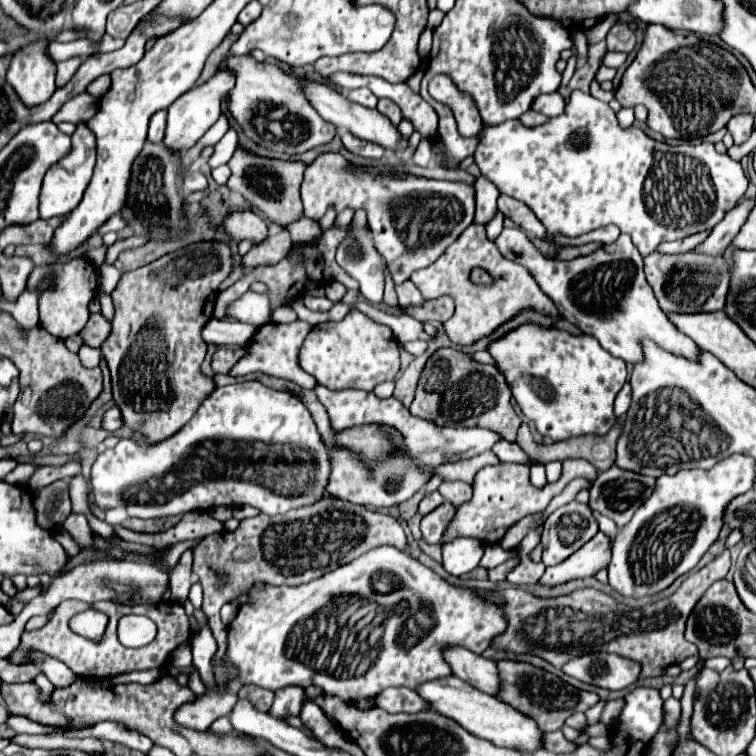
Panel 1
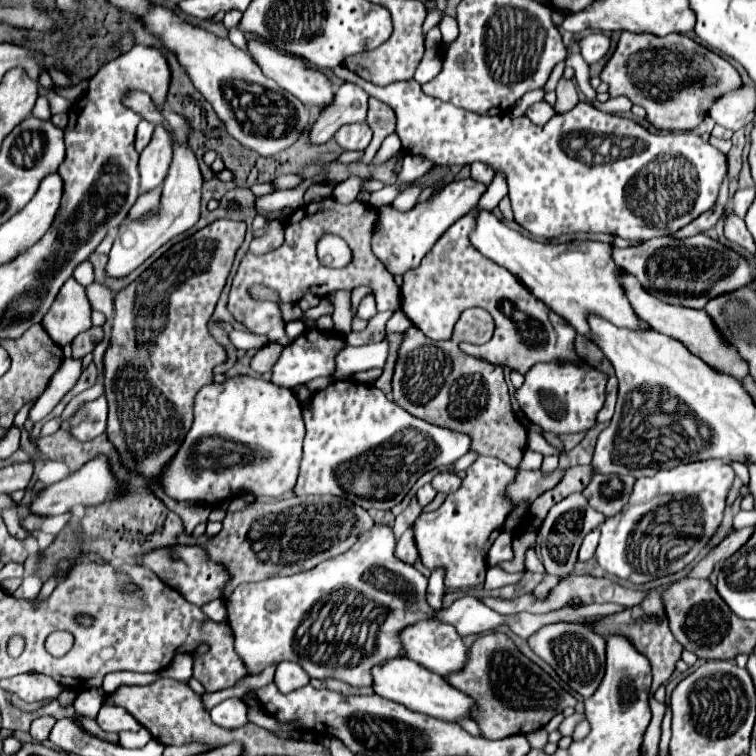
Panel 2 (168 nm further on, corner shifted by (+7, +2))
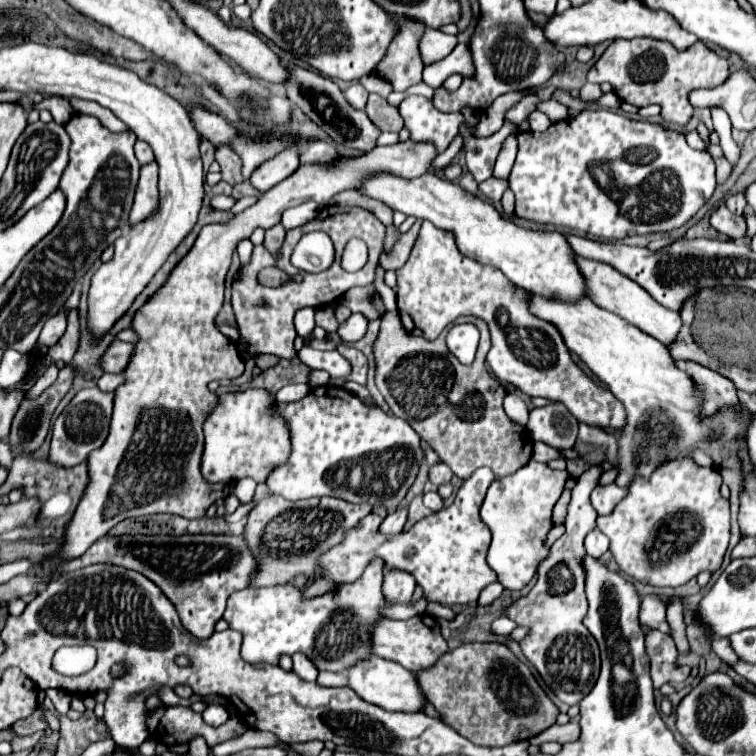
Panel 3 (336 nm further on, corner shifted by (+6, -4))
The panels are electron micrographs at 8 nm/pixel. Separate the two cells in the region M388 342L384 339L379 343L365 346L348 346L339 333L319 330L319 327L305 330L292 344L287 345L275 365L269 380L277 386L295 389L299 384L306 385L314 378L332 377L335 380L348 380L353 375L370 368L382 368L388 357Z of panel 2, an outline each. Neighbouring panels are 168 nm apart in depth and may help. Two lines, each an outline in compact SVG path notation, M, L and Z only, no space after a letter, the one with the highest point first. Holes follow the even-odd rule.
M319 327L305 330L281 352L281 356L273 365L269 380L277 386L295 389L295 386L299 384L306 385L314 378L333 378L336 375L336 354L345 345L346 340L339 333L319 330Z
M384 339L379 343L365 346L345 345L336 354L335 380L348 380L353 375L370 368L382 368L388 357L388 342Z

